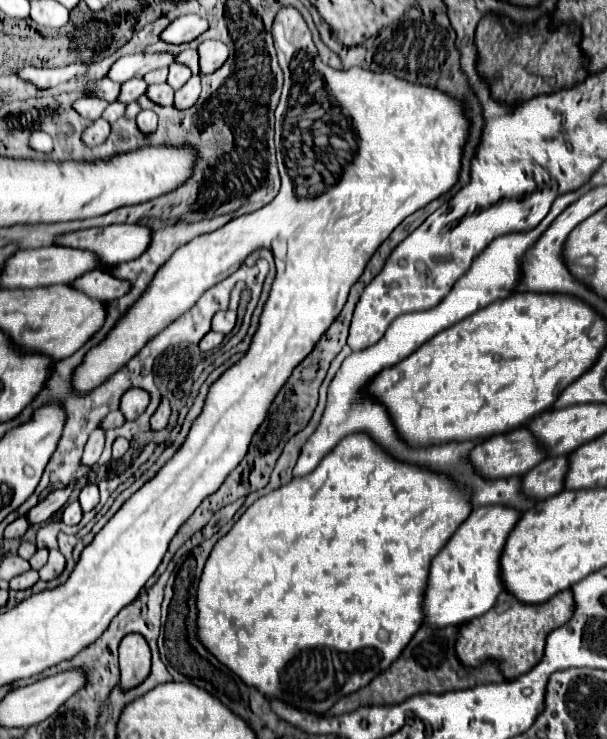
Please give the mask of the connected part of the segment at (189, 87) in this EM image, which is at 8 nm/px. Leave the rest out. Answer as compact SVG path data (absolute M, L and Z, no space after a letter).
M192 76L180 90L176 90L176 98L174 98L174 106L184 110L188 106L192 106L198 96L200 96L200 76Z

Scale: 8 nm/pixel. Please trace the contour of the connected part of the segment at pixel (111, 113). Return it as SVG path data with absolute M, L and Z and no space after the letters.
M112 102L112 104L104 110L102 118L104 118L104 120L108 120L108 122L112 124L112 122L116 122L118 118L122 118L122 116L124 116L124 112L126 112L126 104L124 104L124 102Z

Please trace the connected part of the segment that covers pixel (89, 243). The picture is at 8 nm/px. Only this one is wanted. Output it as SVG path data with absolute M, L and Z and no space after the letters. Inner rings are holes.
M140 224L88 228L60 238L62 246L96 252L106 266L118 266L134 260L148 250L148 242L152 242L152 230Z

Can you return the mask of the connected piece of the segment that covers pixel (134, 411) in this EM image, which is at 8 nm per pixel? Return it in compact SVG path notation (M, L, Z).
M130 388L120 402L120 410L128 420L136 420L150 404L150 394L142 388Z

